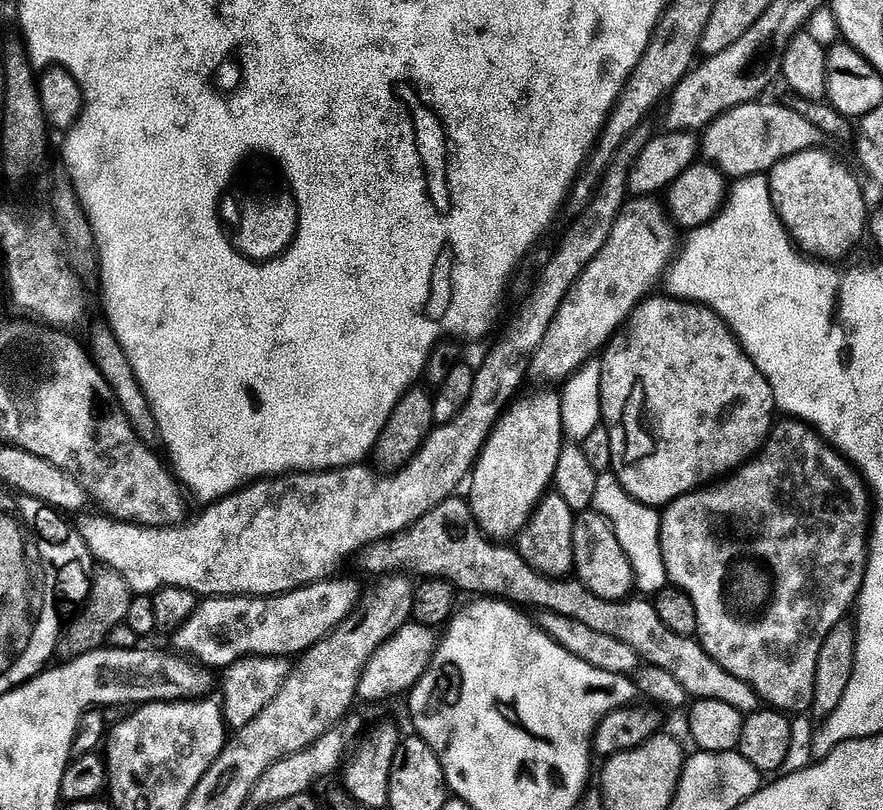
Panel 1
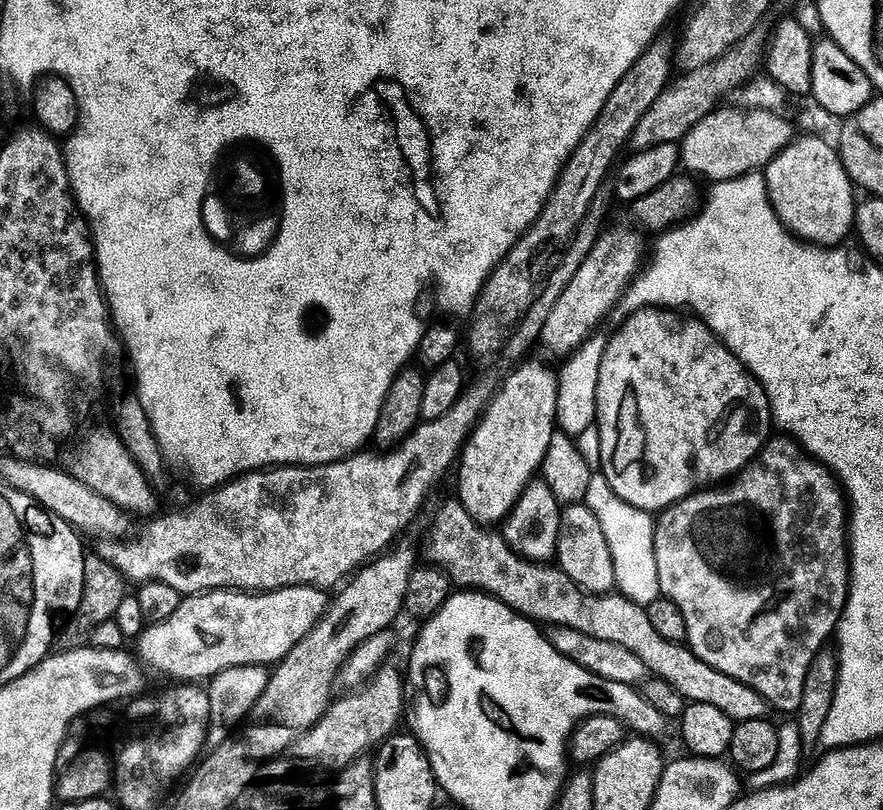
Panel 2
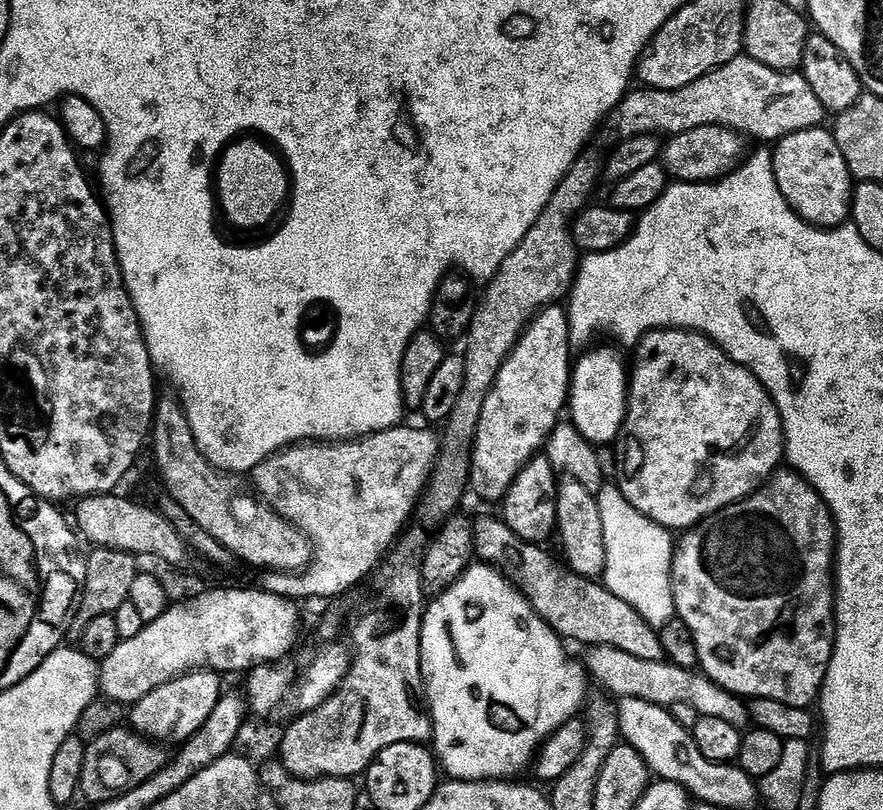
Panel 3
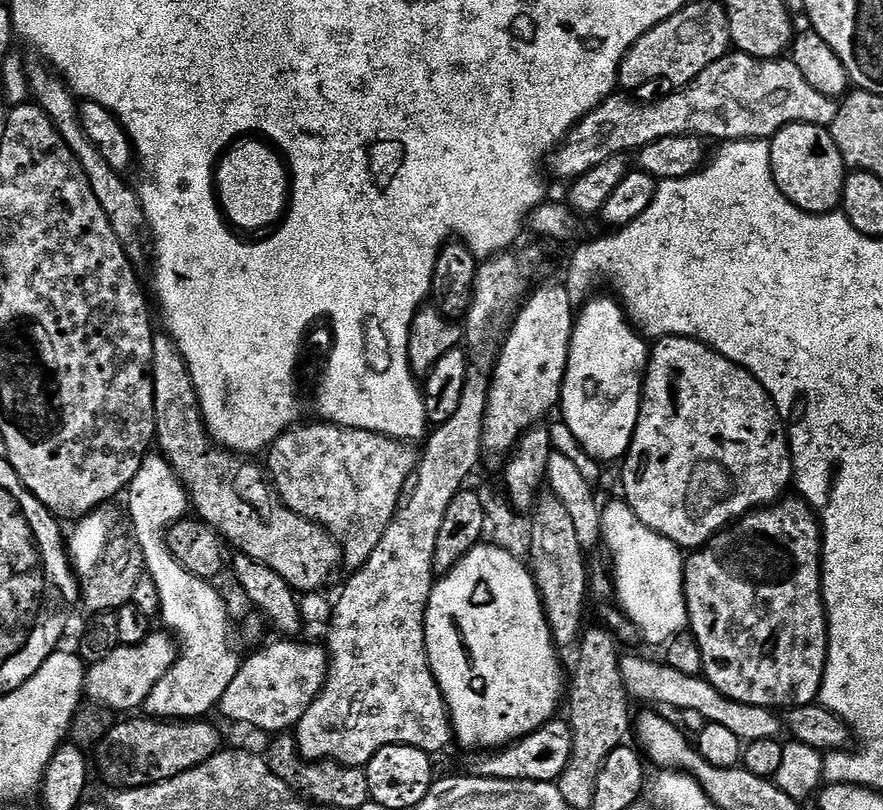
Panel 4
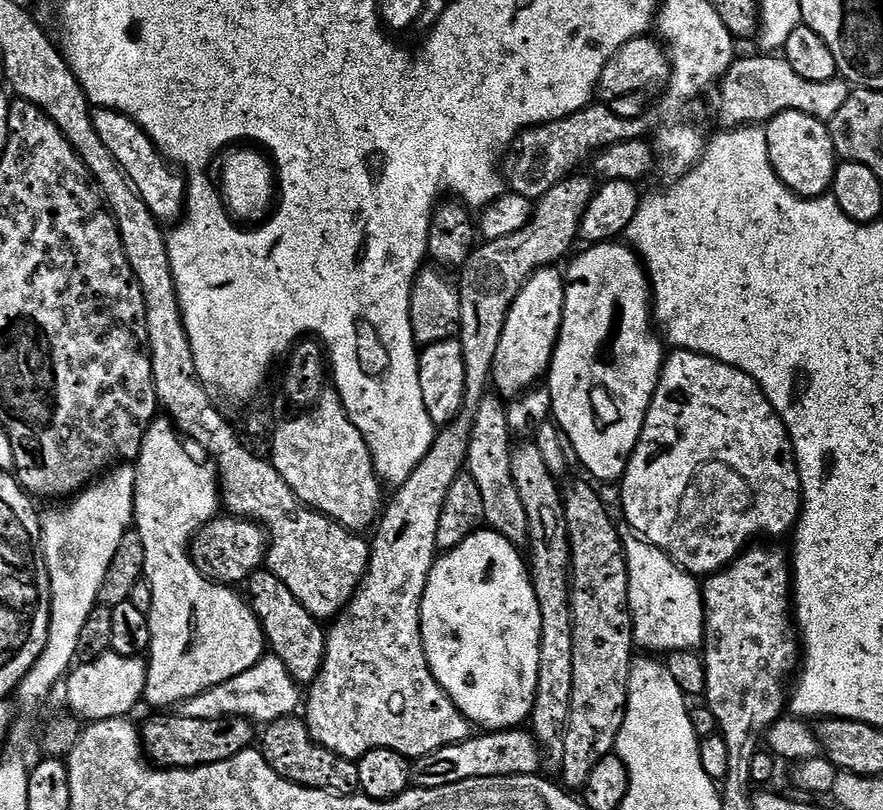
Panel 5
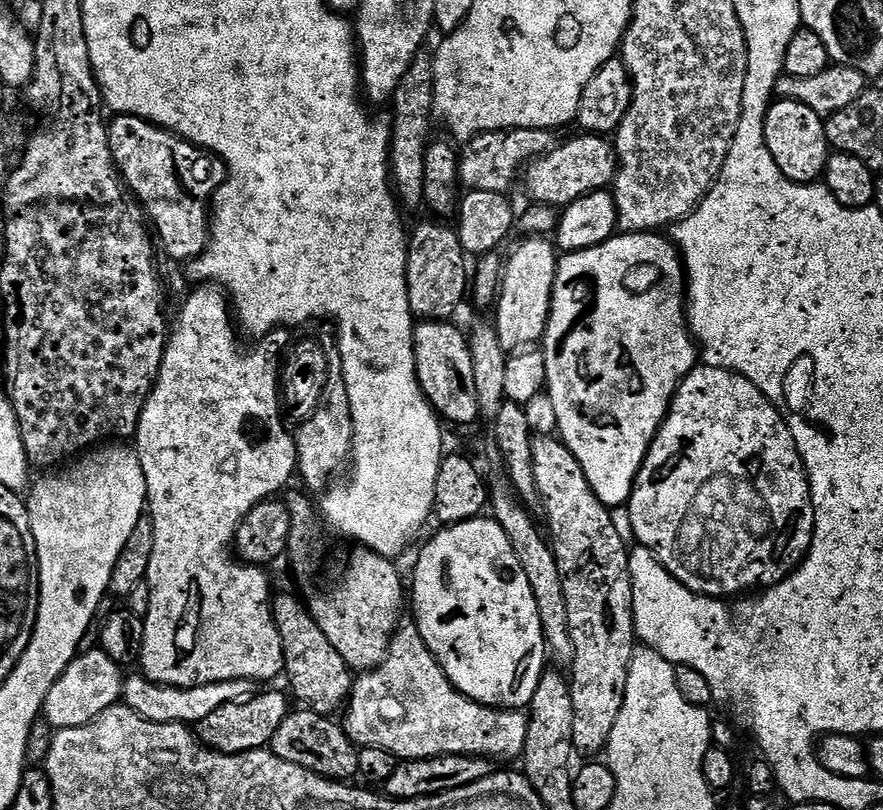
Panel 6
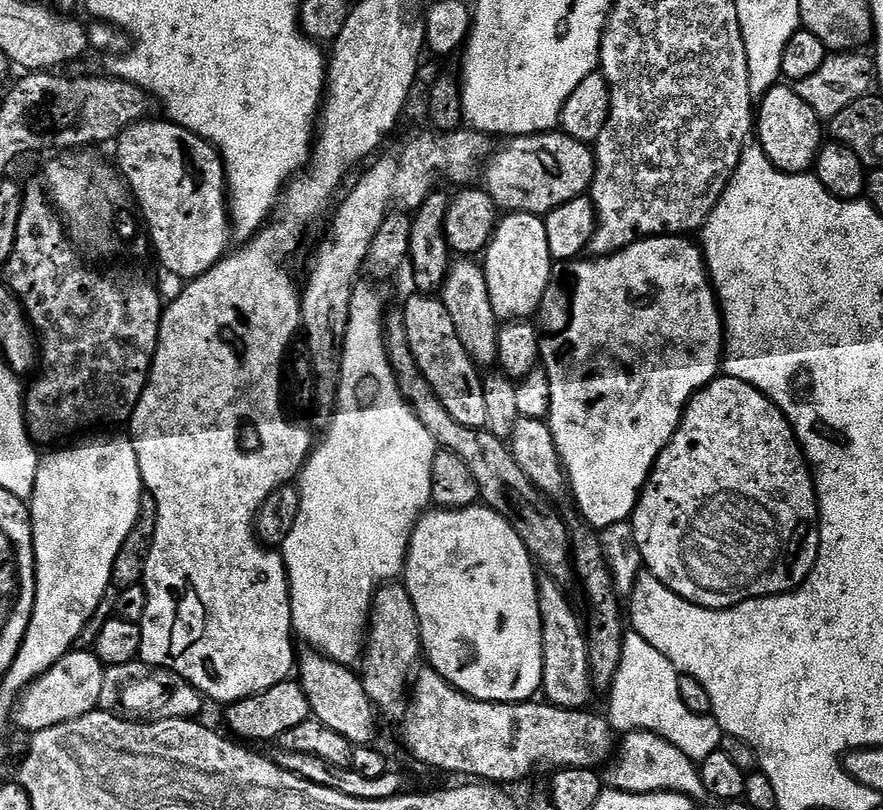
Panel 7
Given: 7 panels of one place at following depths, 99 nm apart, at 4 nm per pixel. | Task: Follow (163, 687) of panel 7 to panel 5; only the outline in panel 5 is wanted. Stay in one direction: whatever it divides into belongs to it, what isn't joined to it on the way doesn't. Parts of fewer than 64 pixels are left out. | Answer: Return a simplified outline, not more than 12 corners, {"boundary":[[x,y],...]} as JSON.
{"boundary":[[276,655],[179,705],[181,717],[291,716],[302,688]]}

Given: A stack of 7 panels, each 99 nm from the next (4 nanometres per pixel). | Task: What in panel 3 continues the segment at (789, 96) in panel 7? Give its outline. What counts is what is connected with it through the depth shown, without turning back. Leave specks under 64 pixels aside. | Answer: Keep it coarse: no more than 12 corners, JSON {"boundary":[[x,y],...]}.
{"boundary":[[827,127],[785,136],[772,173],[806,223],[849,219],[854,177]]}

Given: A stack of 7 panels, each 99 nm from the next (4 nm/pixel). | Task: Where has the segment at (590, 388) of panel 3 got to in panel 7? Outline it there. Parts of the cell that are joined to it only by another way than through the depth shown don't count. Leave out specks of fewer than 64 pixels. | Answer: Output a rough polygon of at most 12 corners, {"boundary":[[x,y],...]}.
{"boundary":[[703,247],[555,265],[538,313],[571,499],[631,517],[724,317]]}

